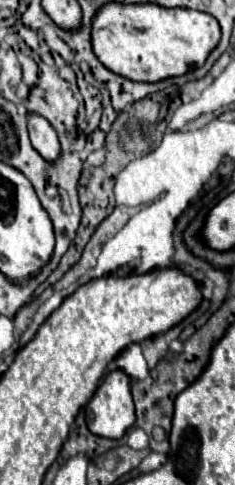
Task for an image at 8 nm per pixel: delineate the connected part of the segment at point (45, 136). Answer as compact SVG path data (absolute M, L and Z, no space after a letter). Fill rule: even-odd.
M35 114L29 116L29 140L43 160L53 162L61 156L61 144L57 132L51 128L51 124L45 118Z

